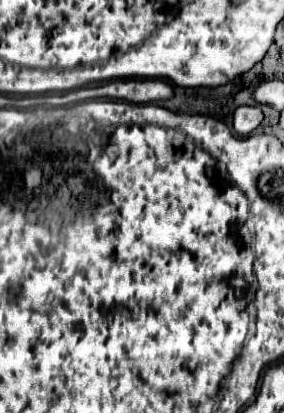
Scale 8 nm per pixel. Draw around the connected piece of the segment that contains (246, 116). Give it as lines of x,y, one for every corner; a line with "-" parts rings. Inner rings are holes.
243,105
233,113
233,129
239,135
251,135
263,121
263,111
259,105

